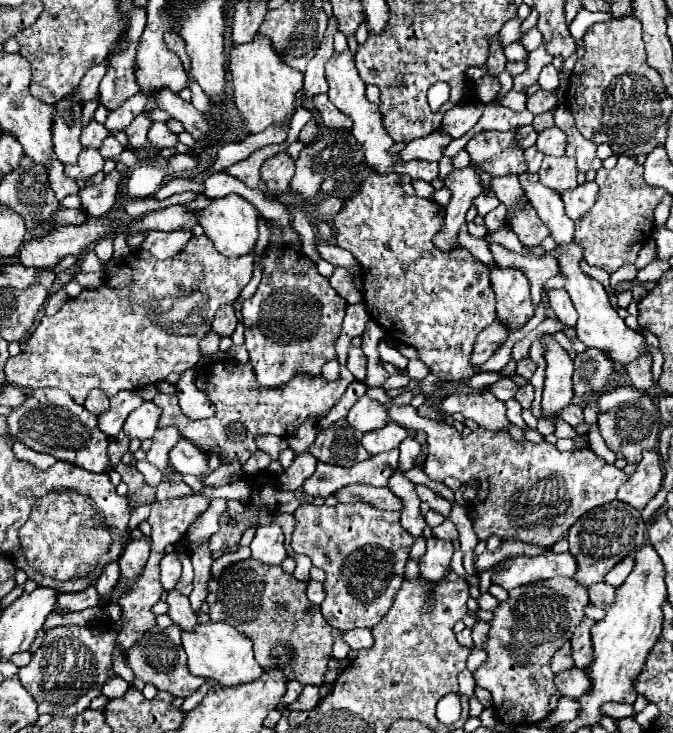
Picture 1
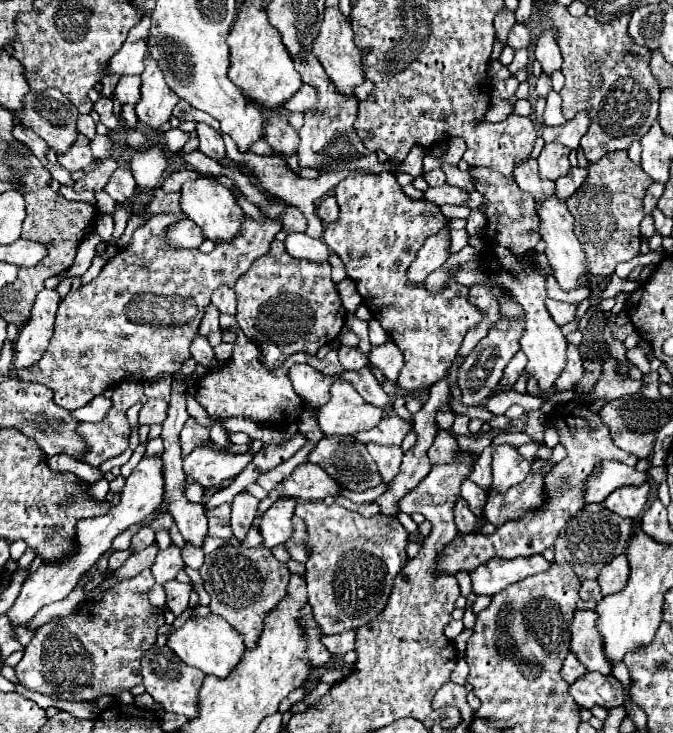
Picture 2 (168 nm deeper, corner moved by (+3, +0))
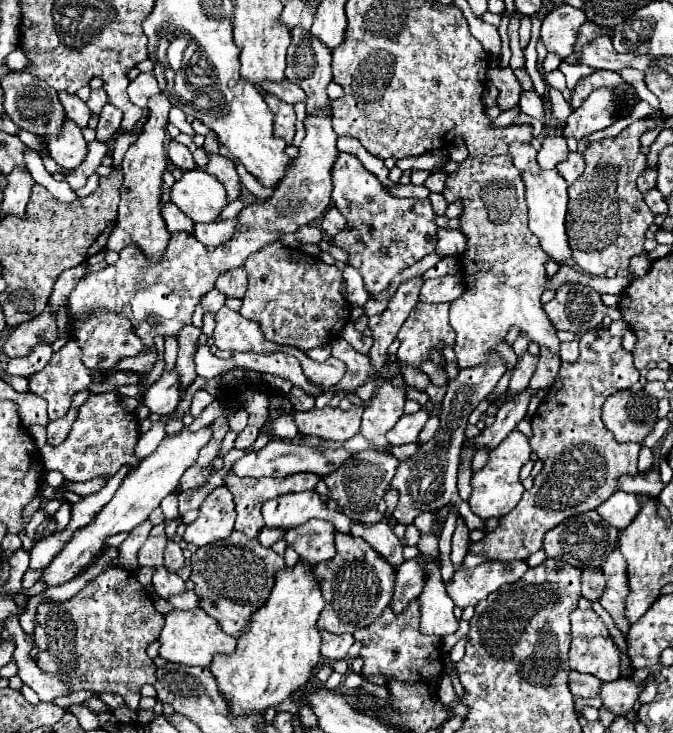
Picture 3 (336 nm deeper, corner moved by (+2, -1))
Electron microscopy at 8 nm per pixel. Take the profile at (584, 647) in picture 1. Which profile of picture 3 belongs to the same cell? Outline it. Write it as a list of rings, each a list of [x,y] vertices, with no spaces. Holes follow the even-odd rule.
[[[576,608],[572,612],[572,646],[568,656],[570,656],[570,668],[576,672],[592,674],[602,682],[612,682],[620,678],[620,650],[594,610]]]

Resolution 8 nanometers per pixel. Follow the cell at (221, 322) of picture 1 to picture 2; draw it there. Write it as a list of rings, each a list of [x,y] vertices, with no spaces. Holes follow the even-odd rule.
[[[221,287],[213,293],[211,303],[219,309],[219,313],[227,313],[227,315],[235,315],[235,291],[229,287]]]

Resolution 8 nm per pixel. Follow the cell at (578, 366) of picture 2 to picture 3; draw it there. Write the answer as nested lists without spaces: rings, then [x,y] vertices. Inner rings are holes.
[[[578,340],[564,342],[560,346],[560,358],[562,362],[576,362],[578,360]]]

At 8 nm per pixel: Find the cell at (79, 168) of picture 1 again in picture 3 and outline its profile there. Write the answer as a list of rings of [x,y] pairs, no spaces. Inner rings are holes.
[[[66,118],[66,122],[62,124],[62,132],[44,140],[48,144],[50,156],[56,160],[58,166],[72,170],[82,164],[86,156],[86,140],[82,136],[82,130],[76,126],[76,122],[70,122]]]

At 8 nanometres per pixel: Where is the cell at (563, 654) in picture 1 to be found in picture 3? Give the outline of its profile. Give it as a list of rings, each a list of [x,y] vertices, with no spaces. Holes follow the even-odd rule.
[[[570,672],[568,676],[568,686],[574,696],[580,698],[594,698],[598,696],[598,690],[602,686],[600,680],[596,680],[592,674],[580,674],[580,672]]]

